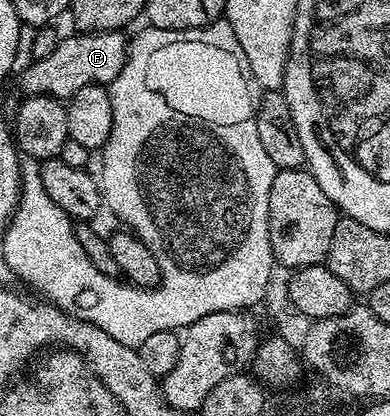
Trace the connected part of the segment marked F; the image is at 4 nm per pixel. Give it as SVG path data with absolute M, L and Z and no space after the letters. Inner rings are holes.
M84 31L60 38L57 49L49 57L28 62L28 67L19 75L19 87L24 96L51 95L64 101L73 97L77 89L85 85L102 83L110 85L121 73L127 60L129 39L123 31Z

